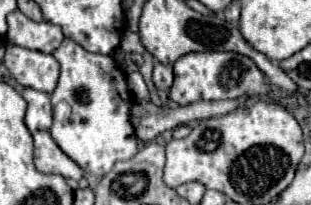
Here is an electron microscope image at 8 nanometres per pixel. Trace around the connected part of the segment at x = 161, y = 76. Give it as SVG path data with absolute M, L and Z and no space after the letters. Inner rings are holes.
M154 63L154 85L156 89L170 89L172 87L172 65Z

